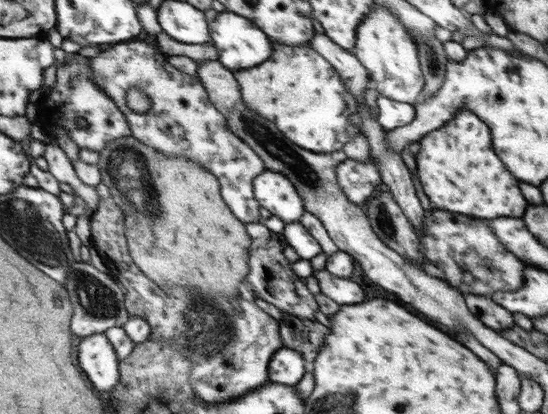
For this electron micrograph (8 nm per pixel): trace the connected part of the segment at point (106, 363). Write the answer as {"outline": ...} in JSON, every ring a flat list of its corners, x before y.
{"outline":[[105,333,82,337,81,366,93,380,95,388,111,392,120,383,120,357]]}

